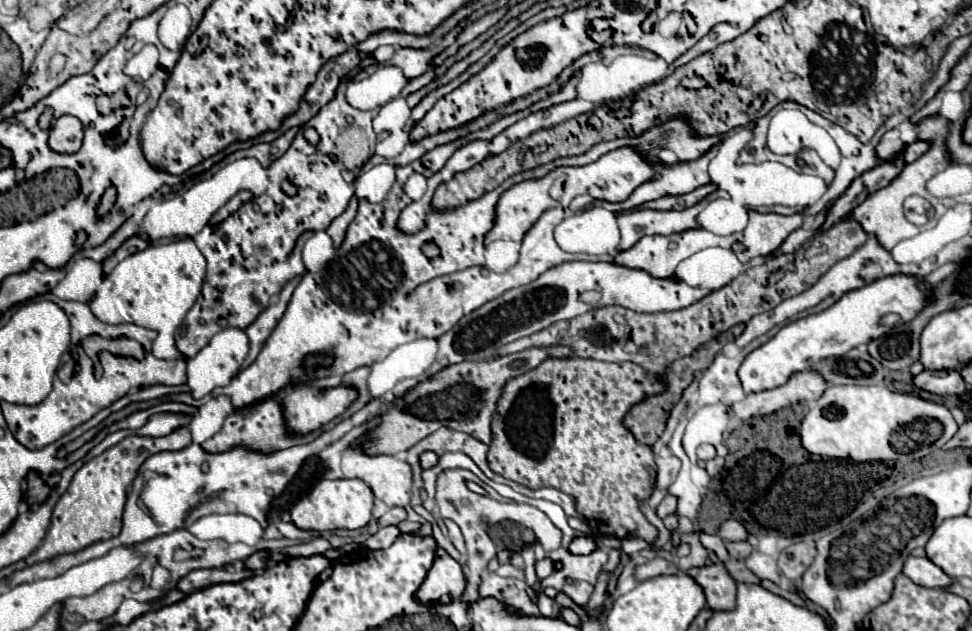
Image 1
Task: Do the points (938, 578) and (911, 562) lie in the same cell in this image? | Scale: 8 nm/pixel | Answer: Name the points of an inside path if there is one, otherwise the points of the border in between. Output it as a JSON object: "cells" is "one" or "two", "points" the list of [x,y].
{"cells":"one","points":[[923,573]]}

